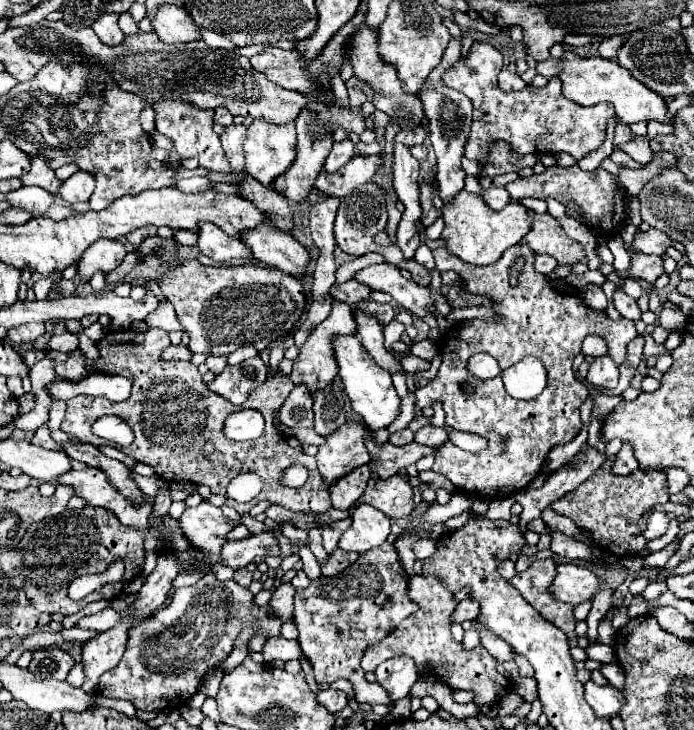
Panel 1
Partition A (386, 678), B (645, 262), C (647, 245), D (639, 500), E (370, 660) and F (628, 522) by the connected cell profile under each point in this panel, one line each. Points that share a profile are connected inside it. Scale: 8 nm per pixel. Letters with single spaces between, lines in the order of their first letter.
A
B
C
D F
E

